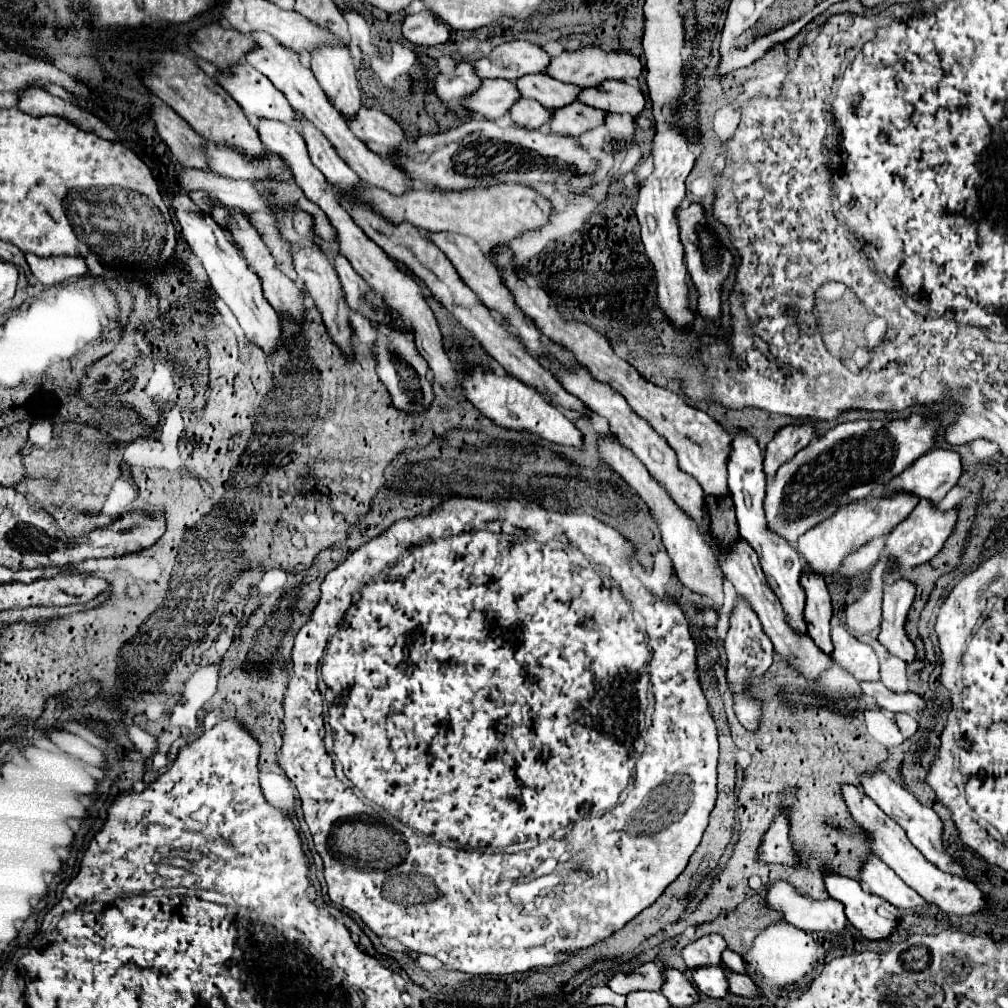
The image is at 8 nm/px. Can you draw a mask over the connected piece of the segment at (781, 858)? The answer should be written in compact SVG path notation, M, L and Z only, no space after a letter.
M779 814L763 836L759 846L759 862L763 864L789 864L797 866L797 856L789 844L789 824L787 816Z

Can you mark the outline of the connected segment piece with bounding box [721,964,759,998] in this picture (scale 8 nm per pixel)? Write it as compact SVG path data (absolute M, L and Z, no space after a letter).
M721 964L721 968L723 968L723 974L727 976L727 984L729 984L731 994L747 996L747 998L757 998L759 996L759 988L749 976L737 976L737 972L731 972L725 964Z

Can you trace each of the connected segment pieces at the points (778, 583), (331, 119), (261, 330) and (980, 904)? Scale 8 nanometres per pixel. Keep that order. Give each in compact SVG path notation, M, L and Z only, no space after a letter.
M737 434L731 444L731 454L729 454L729 490L733 494L735 510L737 510L737 524L739 524L739 534L743 540L747 540L755 552L759 554L761 568L765 572L767 584L779 598L783 612L787 616L787 624L795 628L799 634L807 634L807 624L803 620L803 608L805 608L805 592L801 586L801 572L805 562L799 558L797 550L787 544L781 536L773 534L767 530L765 514L763 514L763 498L765 498L765 474L763 474L763 452L759 450L757 442L749 434Z
M253 32L253 42L255 42L255 48L251 48L245 56L245 60L255 68L259 70L261 74L265 74L271 84L275 84L275 88L279 88L285 98L289 100L289 104L301 112L307 120L311 120L315 124L315 128L319 128L335 146L335 150L339 152L339 156L343 156L343 160L349 164L351 170L355 170L355 174L369 186L375 186L375 188L383 188L383 190L389 190L389 192L395 192L395 194L403 194L407 188L413 188L413 182L407 180L403 176L403 172L399 172L395 166L391 166L391 162L383 160L381 156L373 154L361 140L357 140L355 134L351 134L351 130L347 128L345 120L341 118L341 114L331 106L331 102L327 100L323 88L319 86L319 82L315 80L313 72L309 68L305 68L299 58L297 58L297 52L275 42L273 36L265 34L265 32Z
M185 192L173 194L171 206L175 210L177 222L181 224L183 238L193 248L193 252L201 258L215 294L231 308L241 328L245 330L247 338L259 344L265 352L273 352L275 344L279 344L279 338L281 338L281 322L275 310L271 308L271 304L263 296L259 276L253 270L249 270L247 262L239 256L237 248L225 238L225 232L217 226L217 222L211 216L207 216L197 204L193 204Z
M843 784L841 794L853 822L869 836L871 852L887 866L891 866L893 872L899 878L903 878L905 884L911 886L919 896L923 896L931 904L937 904L943 912L951 912L951 914L979 914L981 910L987 910L987 902L981 890L973 882L939 872L939 868L935 868L929 860L925 860L925 856L921 856L921 852L907 840L903 828L895 824L895 820L891 820L887 814L883 814L883 810L859 786Z

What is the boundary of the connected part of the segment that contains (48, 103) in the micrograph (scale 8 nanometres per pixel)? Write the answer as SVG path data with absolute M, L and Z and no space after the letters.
M31 86L19 94L19 110L31 114L31 116L61 116L67 120L67 102L51 96L39 86Z

